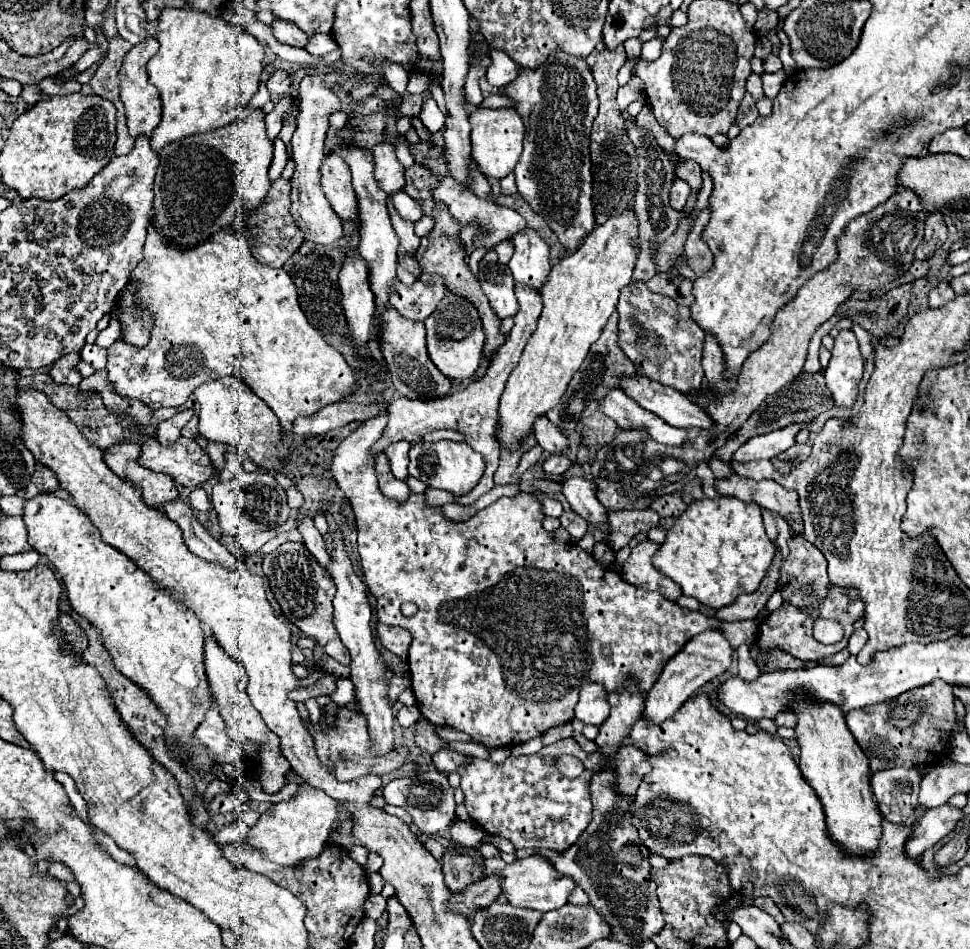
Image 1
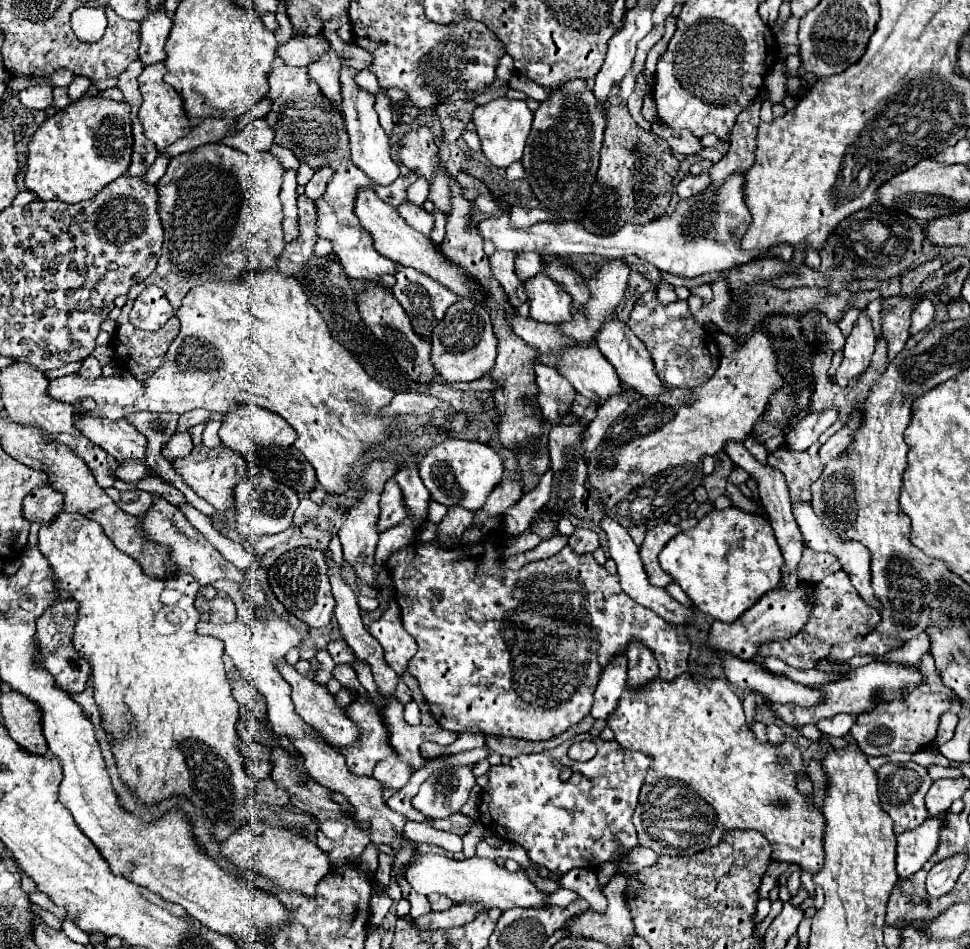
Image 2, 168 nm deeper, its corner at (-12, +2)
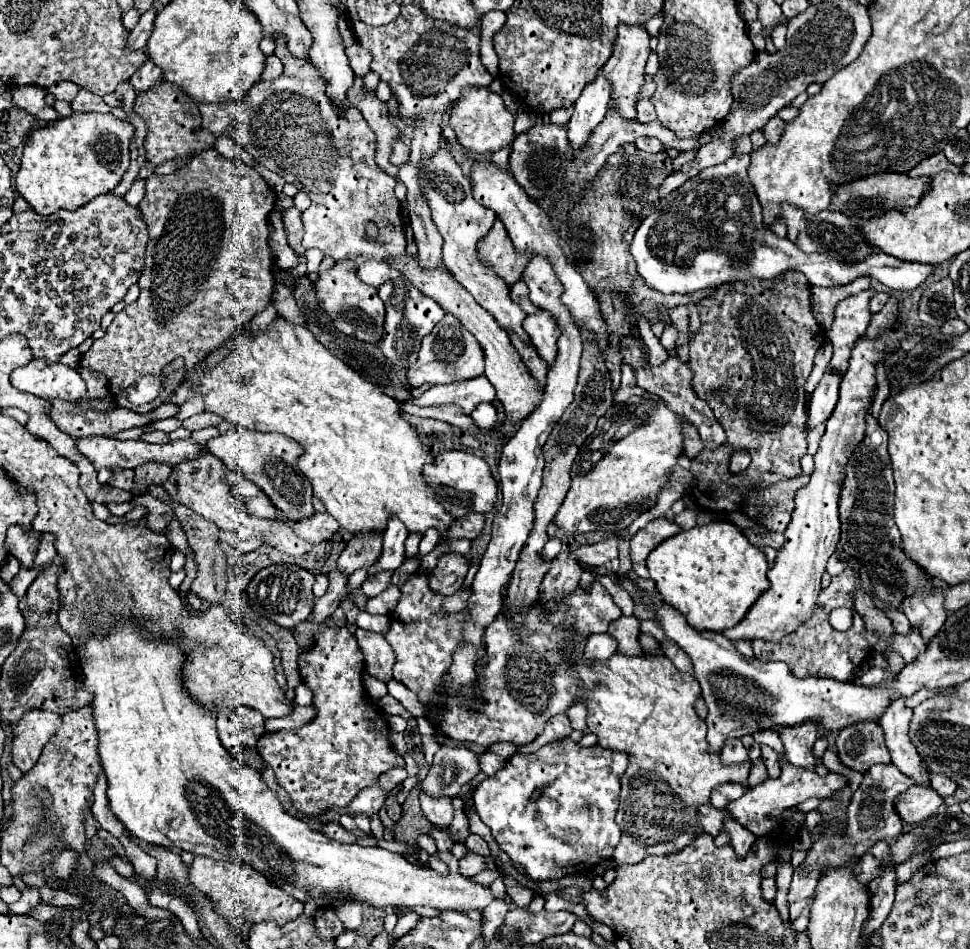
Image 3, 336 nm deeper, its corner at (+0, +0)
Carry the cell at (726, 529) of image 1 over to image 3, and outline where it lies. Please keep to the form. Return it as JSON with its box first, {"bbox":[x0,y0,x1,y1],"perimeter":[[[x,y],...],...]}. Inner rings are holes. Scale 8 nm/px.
{"bbox":[648,522,770,632],"perimeter":[[[710,522],[706,526],[682,530],[674,538],[664,540],[648,556],[648,572],[656,582],[656,590],[660,592],[664,604],[676,608],[694,630],[706,632],[724,632],[728,628],[734,628],[738,622],[742,622],[760,594],[770,588],[770,582],[766,578],[768,562],[764,552],[752,546],[732,522]]]}

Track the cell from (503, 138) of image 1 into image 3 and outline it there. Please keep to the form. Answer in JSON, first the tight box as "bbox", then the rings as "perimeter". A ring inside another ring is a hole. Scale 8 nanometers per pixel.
{"bbox":[450,86,514,154],"perimeter":[[[468,86],[462,90],[454,108],[450,110],[450,126],[456,132],[458,142],[478,154],[492,154],[514,140],[514,116],[506,110],[502,98],[484,86]]]}

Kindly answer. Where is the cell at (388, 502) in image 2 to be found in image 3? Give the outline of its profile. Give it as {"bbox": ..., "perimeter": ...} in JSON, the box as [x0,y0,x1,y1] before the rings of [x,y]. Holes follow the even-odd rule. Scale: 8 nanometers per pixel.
{"bbox":[338,536,382,576],"perimeter":[[[354,536],[338,558],[338,572],[342,572],[344,576],[350,576],[352,572],[356,572],[360,568],[368,568],[368,566],[376,564],[380,554],[382,554],[380,536],[372,536],[372,538]]]}

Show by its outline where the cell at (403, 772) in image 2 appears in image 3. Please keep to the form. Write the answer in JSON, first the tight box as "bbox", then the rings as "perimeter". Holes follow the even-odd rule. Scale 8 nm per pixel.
{"bbox":[346,784,384,818],"perimeter":[[[374,784],[372,788],[366,788],[366,790],[362,790],[362,792],[358,792],[358,796],[348,804],[348,808],[346,808],[346,814],[348,816],[368,816],[368,818],[372,818],[372,816],[376,816],[380,810],[382,810],[382,806],[384,806],[384,790],[380,788],[380,784]]]}

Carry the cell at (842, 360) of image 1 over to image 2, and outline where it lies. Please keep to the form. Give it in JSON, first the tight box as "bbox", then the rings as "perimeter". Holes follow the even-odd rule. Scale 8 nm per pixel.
{"bbox":[834,312,876,388],"perimeter":[[[862,312],[852,328],[852,334],[846,338],[846,346],[842,350],[844,358],[834,376],[836,384],[840,384],[844,388],[844,386],[848,386],[848,382],[852,378],[858,378],[860,374],[864,374],[866,368],[870,366],[874,348],[876,348],[876,336],[872,330],[872,322]]]}

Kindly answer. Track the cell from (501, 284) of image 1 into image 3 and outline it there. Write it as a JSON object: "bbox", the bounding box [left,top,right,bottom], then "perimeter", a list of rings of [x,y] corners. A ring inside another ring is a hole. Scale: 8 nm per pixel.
{"bbox":[480,218,528,286],"perimeter":[[[496,218],[488,236],[480,242],[480,260],[494,266],[494,272],[500,274],[510,286],[522,278],[522,270],[528,264],[528,254],[516,252],[504,224]]]}

